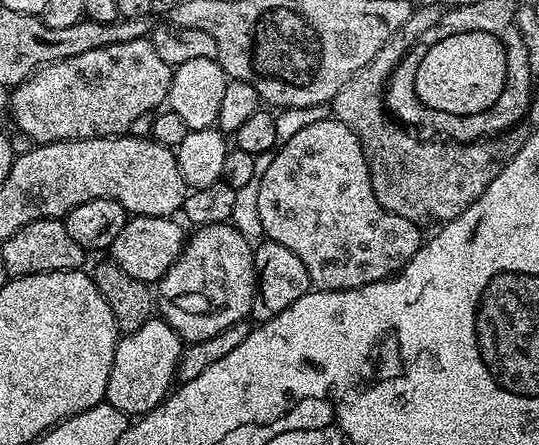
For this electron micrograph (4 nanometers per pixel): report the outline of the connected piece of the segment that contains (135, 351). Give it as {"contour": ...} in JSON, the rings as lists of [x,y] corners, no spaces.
{"contour":[[[153,316],[139,330],[126,333],[118,339],[111,374],[108,376],[106,403],[121,413],[137,418],[159,405],[172,389],[181,356],[183,341],[165,320]]]}

